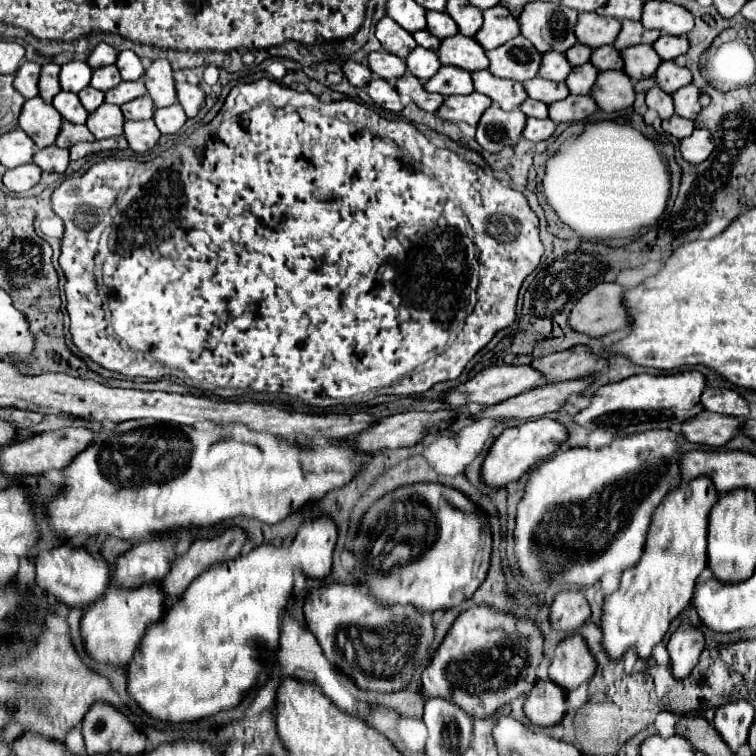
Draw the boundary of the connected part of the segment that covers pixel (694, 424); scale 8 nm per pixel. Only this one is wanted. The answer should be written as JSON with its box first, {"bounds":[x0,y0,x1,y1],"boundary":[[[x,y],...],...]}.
{"bounds":[680,411,742,447],"boundary":[[[702,411],[700,415],[682,423],[680,433],[686,441],[704,443],[712,447],[726,445],[742,429],[742,419],[730,415],[716,415],[712,411]]]}

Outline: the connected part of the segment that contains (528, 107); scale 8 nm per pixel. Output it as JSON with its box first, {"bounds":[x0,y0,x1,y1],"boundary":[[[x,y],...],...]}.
{"bounds":[520,99,548,119],"boundary":[[[526,99],[520,109],[528,115],[528,117],[538,117],[538,119],[544,119],[548,117],[548,105],[546,103],[540,103],[540,101],[532,101],[532,99]]]}

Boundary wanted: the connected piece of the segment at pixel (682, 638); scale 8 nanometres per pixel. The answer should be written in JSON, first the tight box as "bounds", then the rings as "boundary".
{"bounds":[668,627,706,679],"boundary":[[[678,627],[672,633],[668,641],[668,651],[676,679],[686,677],[694,669],[704,647],[706,647],[706,637],[702,633],[702,627],[692,627],[692,629]]]}

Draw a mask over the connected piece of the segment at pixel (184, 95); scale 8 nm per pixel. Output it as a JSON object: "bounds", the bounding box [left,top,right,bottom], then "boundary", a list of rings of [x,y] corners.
{"bounds":[176,83,206,117],"boundary":[[[178,83],[176,85],[176,93],[178,93],[178,101],[184,107],[188,117],[196,117],[198,111],[204,107],[206,103],[206,95],[198,85],[190,85],[190,83]]]}

